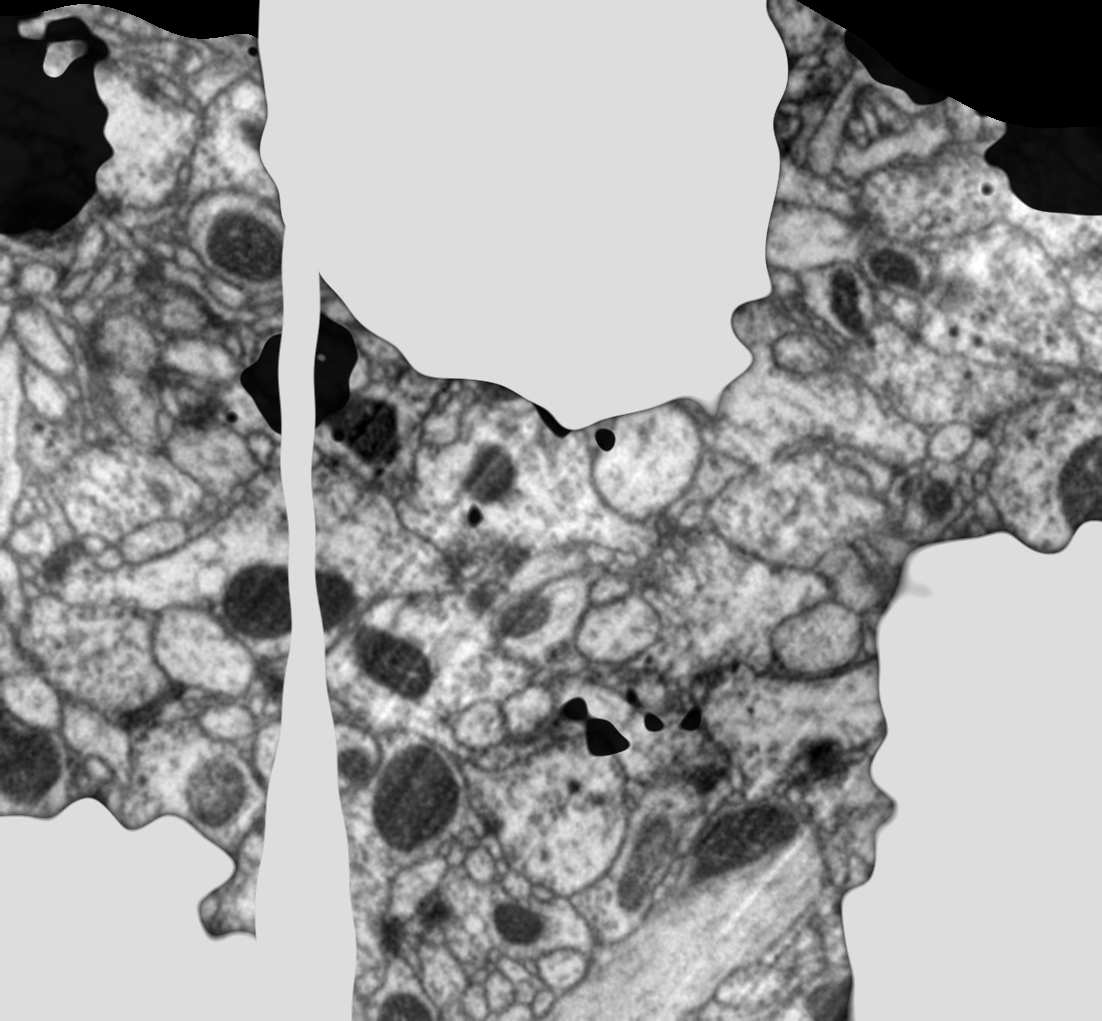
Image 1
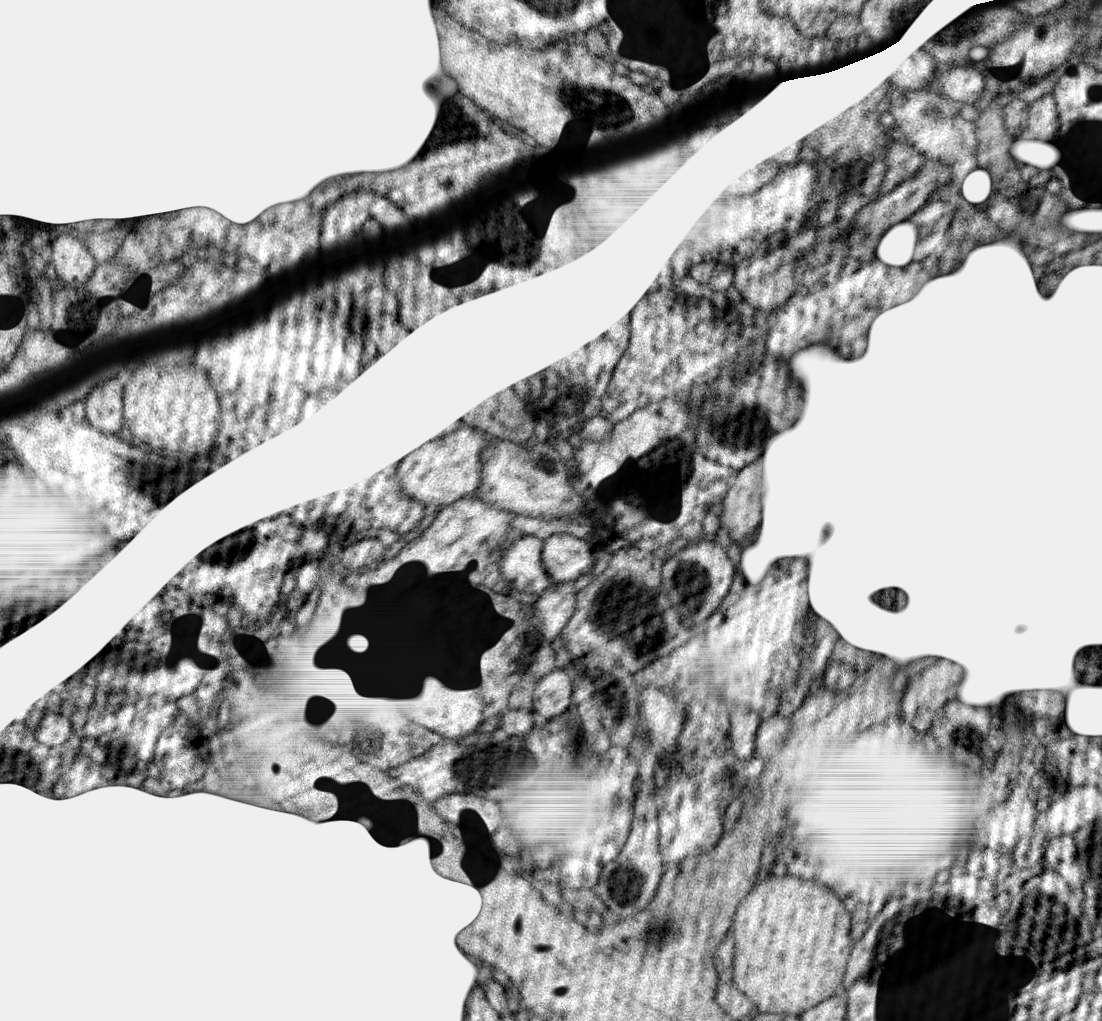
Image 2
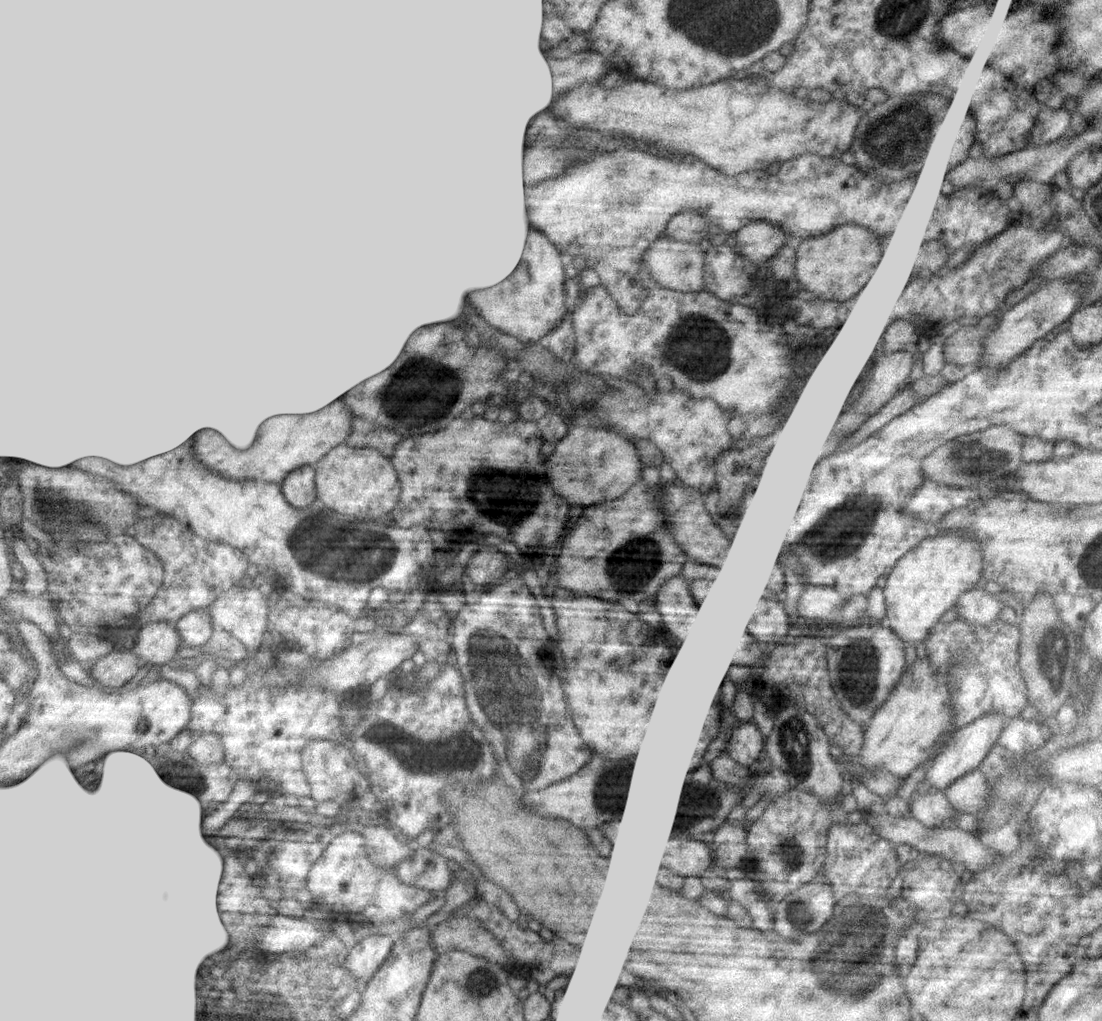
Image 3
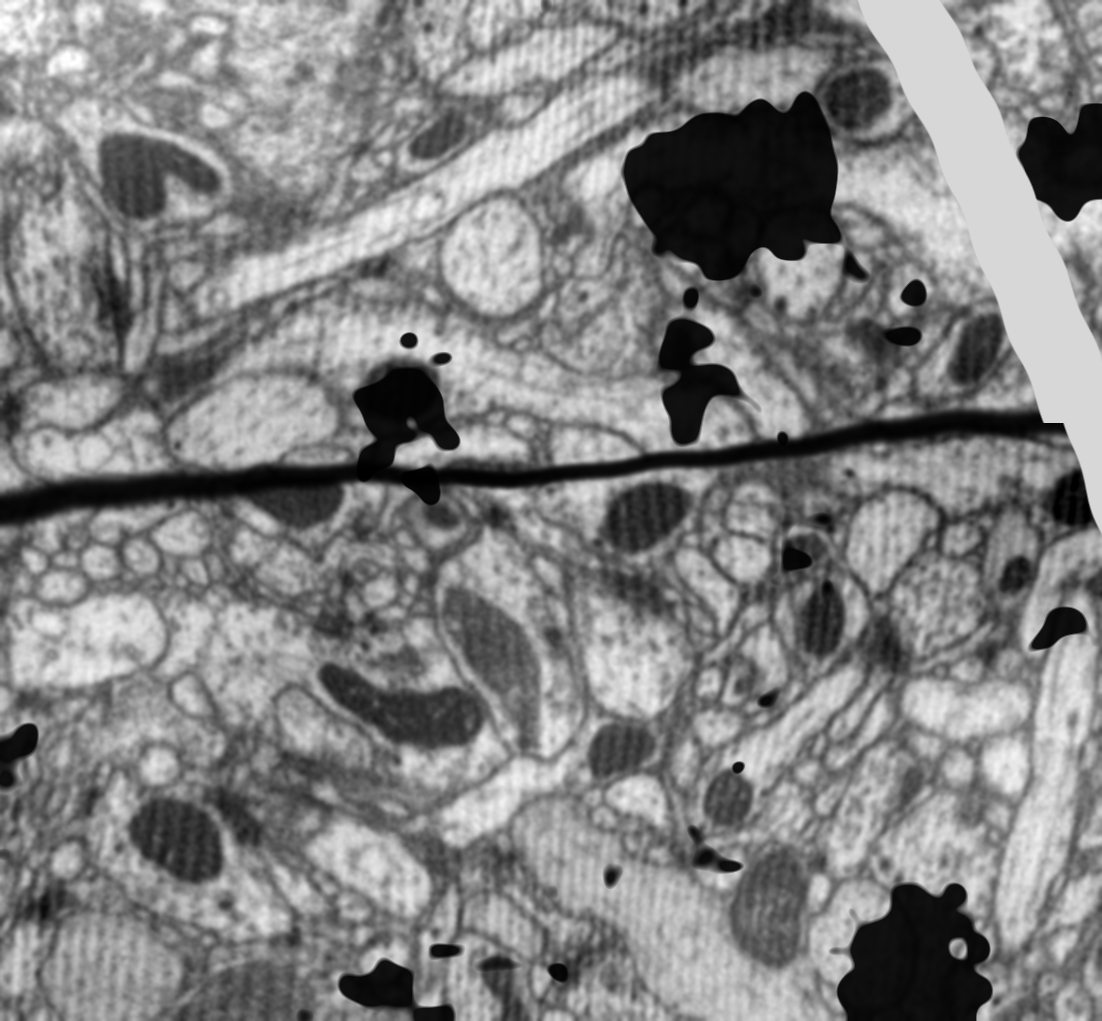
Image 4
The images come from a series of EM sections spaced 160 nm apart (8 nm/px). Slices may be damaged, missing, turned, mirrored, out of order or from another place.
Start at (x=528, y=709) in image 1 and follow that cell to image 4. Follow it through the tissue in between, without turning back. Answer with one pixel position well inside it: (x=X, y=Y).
(x=701, y=578)

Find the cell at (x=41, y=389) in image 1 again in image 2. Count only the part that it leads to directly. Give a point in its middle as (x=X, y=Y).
(x=924, y=232)

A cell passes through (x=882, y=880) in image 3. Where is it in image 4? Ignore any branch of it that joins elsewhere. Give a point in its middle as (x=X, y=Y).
(x=787, y=811)

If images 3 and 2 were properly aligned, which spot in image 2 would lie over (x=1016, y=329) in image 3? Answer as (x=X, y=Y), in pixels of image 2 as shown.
(x=820, y=260)

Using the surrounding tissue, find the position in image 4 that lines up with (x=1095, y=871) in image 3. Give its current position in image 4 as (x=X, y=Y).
(x=1005, y=836)

